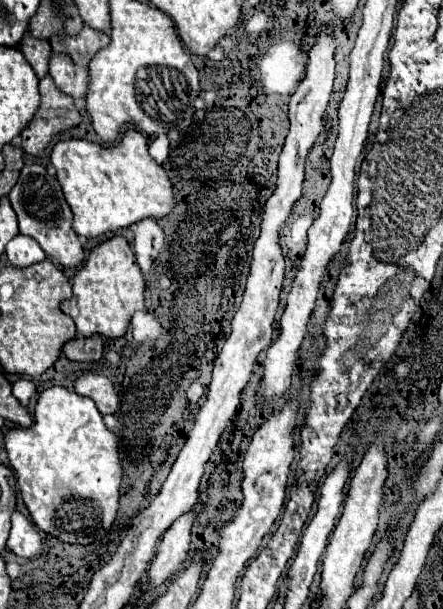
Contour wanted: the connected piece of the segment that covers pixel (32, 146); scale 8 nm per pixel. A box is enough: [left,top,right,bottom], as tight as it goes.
[22,75,80,155]

